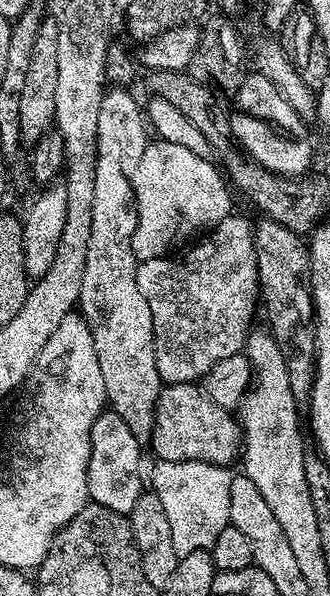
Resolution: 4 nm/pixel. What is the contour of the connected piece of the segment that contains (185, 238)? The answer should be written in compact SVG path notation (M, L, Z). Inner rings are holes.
M147 142L144 157L140 157L140 165L136 165L136 173L132 177L136 209L132 253L138 260L169 256L173 247L181 248L189 244L197 231L212 229L224 216L231 214L231 188L223 172L217 166L214 168L210 161L205 155L197 155L192 153L192 149L184 149L184 145Z

